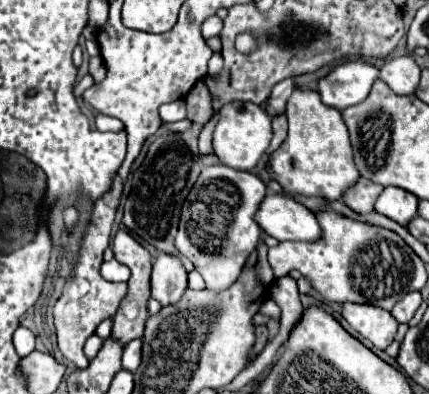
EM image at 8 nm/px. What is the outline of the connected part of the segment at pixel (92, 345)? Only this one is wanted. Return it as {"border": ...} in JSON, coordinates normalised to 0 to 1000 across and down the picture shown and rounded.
{"border":[[[214,850],[214,855],[200,865],[200,876],[196,876],[196,901],[200,901],[205,911],[219,911],[224,896],[228,896],[228,886],[233,886],[233,876],[238,876],[238,860],[233,860],[228,850]]]}

